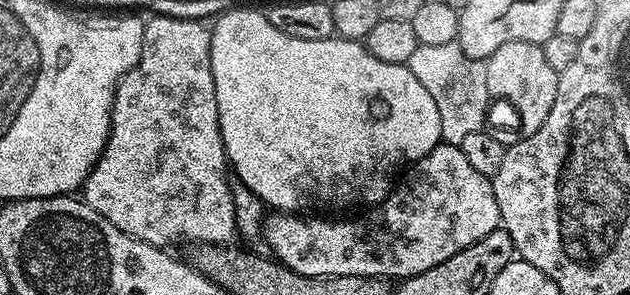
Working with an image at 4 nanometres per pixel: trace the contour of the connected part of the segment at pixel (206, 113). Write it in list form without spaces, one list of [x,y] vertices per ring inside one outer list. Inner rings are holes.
[[[152,17],[143,28],[143,47],[141,56],[134,68],[121,79],[119,87],[115,89],[115,99],[111,109],[111,135],[107,138],[105,148],[97,160],[97,164],[83,181],[81,198],[93,208],[93,212],[101,212],[113,228],[121,228],[129,236],[142,242],[148,242],[160,248],[170,247],[170,242],[179,242],[184,238],[190,244],[210,244],[222,246],[236,241],[235,232],[235,205],[231,195],[229,181],[229,163],[227,153],[223,147],[223,137],[219,127],[219,113],[217,112],[217,92],[213,84],[211,71],[211,31],[202,21],[185,18]]]

